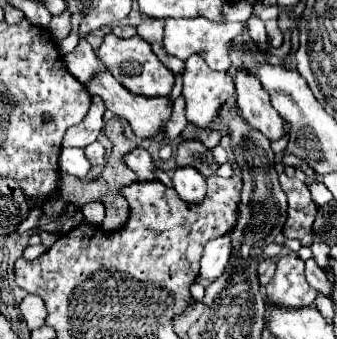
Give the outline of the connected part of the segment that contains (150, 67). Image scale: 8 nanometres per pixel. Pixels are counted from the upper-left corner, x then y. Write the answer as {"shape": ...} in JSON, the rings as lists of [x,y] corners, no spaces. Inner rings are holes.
{"shape":[[[107,34],[97,56],[105,64],[105,68],[133,94],[169,96],[173,90],[175,74],[165,64],[159,62],[159,58],[153,54],[149,42],[145,42],[141,36],[133,36],[133,38],[125,40],[125,38],[117,38],[115,34]]]}

